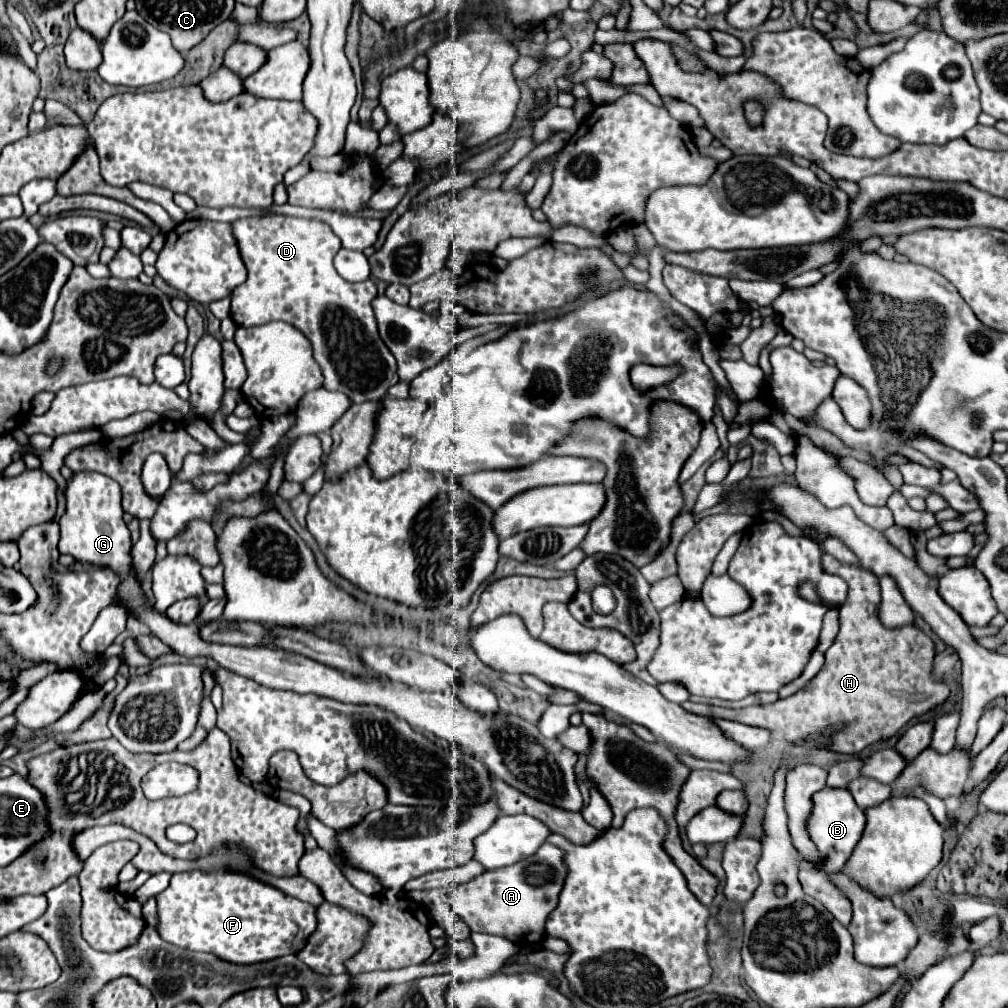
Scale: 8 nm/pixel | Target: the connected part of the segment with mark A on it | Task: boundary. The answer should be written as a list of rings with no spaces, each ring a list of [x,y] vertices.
[[[544,843],[532,857],[526,857],[516,865],[492,869],[476,877],[476,881],[448,889],[446,903],[472,931],[500,935],[516,945],[530,945],[544,939],[546,917],[558,905],[566,875],[564,851],[552,843]]]

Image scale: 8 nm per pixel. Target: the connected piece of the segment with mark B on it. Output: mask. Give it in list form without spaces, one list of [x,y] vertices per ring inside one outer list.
[[[826,787],[820,793],[816,793],[812,817],[808,819],[808,831],[810,831],[812,841],[820,849],[820,853],[824,853],[824,857],[826,857],[826,863],[824,863],[824,869],[822,871],[836,873],[836,871],[842,869],[842,865],[852,855],[856,843],[860,841],[862,831],[864,831],[864,825],[866,825],[866,815],[854,803],[854,799],[852,799],[852,795],[850,795],[848,789],[832,789],[832,787]]]

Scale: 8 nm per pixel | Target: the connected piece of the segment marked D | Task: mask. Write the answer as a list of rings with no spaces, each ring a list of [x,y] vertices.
[[[284,215],[238,219],[232,223],[232,229],[248,269],[248,279],[232,291],[232,321],[240,327],[256,327],[270,321],[294,325],[312,343],[312,353],[322,369],[326,389],[346,393],[352,403],[384,399],[388,387],[398,383],[398,373],[396,359],[384,341],[380,341],[376,329],[376,317],[370,305],[376,297],[376,285],[372,281],[348,283],[336,273],[332,259],[340,249],[340,239],[332,233],[332,229],[316,219],[296,219]]]

